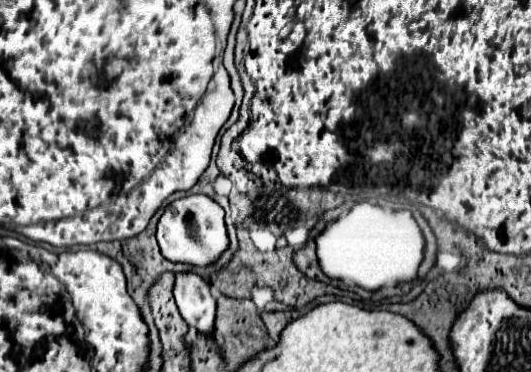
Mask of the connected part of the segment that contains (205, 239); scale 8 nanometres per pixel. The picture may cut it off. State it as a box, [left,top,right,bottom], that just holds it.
[157,194,229,266]

